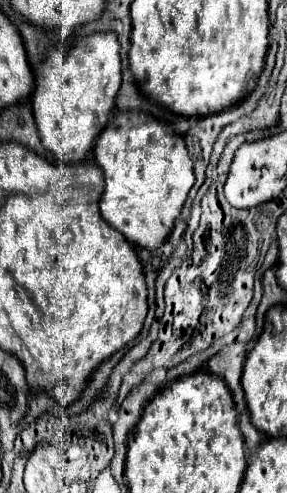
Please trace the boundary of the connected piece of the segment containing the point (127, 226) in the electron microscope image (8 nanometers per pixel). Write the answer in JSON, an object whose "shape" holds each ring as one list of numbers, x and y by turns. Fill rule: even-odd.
{"shape":[[140,111,118,113,112,117,112,125,116,129,104,129,94,147,96,161,102,167,104,179,106,179,106,189,100,199,102,217,110,225,114,225,114,229,124,233,124,237,130,243,144,249,158,249,170,237,174,229,174,219,180,215,184,201,188,197,188,191,194,185,192,161,188,157,184,137,172,133,170,125,160,123,158,119]]}

